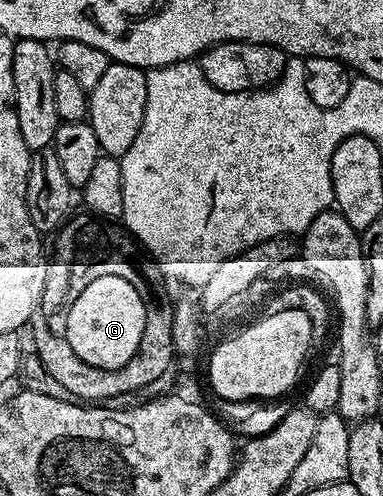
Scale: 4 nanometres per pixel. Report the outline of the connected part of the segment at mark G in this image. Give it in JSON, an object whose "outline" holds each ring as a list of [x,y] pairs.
{"outline":[[[103,276],[72,300],[65,315],[65,326],[66,322],[66,340],[85,365],[97,370],[119,370],[129,364],[141,344],[141,332],[145,332],[147,323],[147,302],[129,280]]]}

